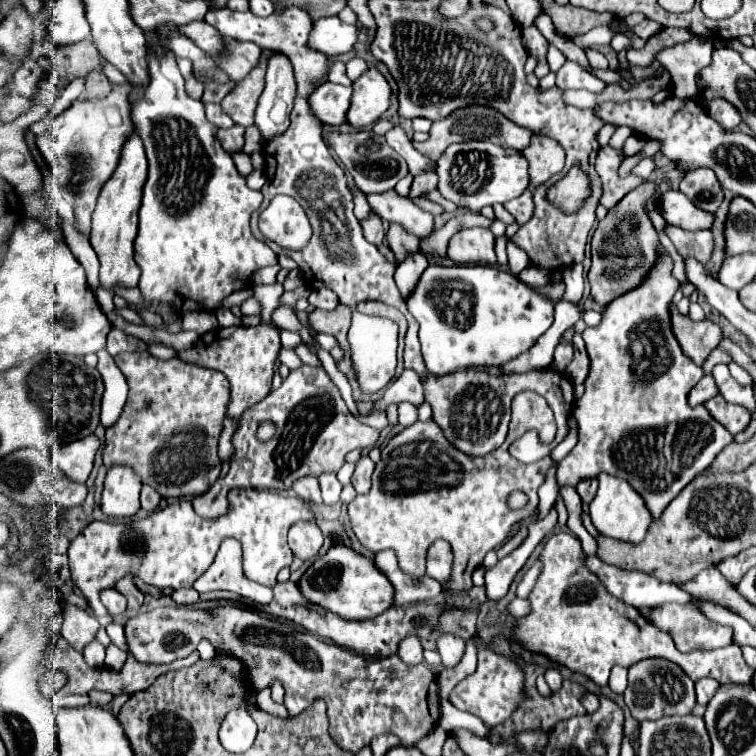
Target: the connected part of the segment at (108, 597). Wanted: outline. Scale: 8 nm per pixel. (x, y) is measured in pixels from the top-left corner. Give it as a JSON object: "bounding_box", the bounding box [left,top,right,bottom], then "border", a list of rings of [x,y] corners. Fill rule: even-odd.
{"bounding_box":[99,588,127,616],"border":[[[107,588],[107,590],[101,590],[99,592],[101,596],[101,602],[103,606],[109,610],[111,616],[117,616],[117,614],[123,614],[127,610],[127,602],[123,598],[123,594],[119,594],[115,588]]]}

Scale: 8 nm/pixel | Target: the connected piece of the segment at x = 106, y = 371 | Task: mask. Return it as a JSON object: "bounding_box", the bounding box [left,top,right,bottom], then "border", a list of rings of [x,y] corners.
{"bounding_box":[97,352,129,428],"border":[[[97,352],[97,358],[99,358],[97,370],[105,384],[105,392],[103,392],[103,400],[101,400],[101,424],[105,428],[109,428],[111,424],[117,422],[117,416],[121,414],[121,410],[125,406],[129,388],[127,388],[125,376],[119,372],[119,368],[115,366],[109,352]]]}

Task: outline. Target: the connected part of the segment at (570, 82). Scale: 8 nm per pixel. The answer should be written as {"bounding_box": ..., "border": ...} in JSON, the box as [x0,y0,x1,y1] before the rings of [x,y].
{"bounding_box":[557,62,607,94],"border":[[[565,62],[557,72],[557,86],[563,88],[585,88],[593,94],[601,94],[607,88],[607,82],[581,72],[581,66],[575,62]]]}

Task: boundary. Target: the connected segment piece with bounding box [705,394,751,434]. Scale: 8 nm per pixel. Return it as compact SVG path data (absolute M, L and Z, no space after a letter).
M721 394L713 396L711 400L707 400L705 406L711 412L711 416L717 422L721 422L731 434L737 434L737 432L745 430L747 424L749 424L749 420L751 420L751 412L745 406L731 404Z

